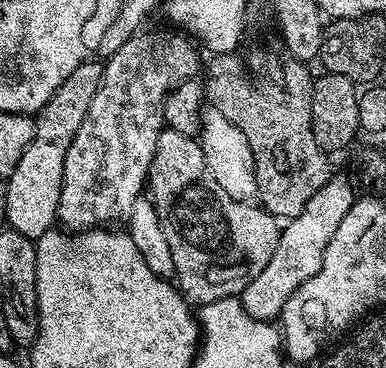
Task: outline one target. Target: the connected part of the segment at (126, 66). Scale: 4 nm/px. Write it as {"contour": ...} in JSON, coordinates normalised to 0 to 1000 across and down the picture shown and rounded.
{"contour":[[[368,92],[326,106],[311,130],[290,144],[293,166],[267,185],[262,231],[236,277],[225,321],[205,348],[187,397],[176,408],[163,457],[158,535],[148,563],[148,595],[179,625],[238,625],[254,614],[282,614],[290,598],[321,601],[350,549],[368,530],[376,476],[402,446],[409,421],[407,389],[417,380],[417,348],[430,345],[427,285],[440,261],[487,217],[513,201],[521,163],[510,155],[503,111],[487,95]]]}

